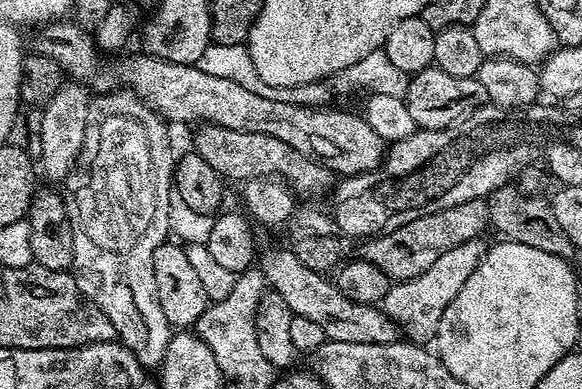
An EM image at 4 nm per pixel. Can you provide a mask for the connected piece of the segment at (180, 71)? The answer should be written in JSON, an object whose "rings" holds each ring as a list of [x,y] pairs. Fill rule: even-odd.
{"rings":[[[71,19],[47,23],[38,33],[38,52],[59,64],[72,82],[102,95],[112,92],[118,86],[115,84],[123,77],[124,83],[127,84],[124,86],[129,87],[130,92],[140,97],[148,107],[168,122],[196,120],[195,122],[220,125],[237,131],[273,135],[273,139],[281,139],[281,143],[289,143],[289,147],[301,151],[307,157],[314,157],[335,175],[369,172],[384,160],[384,140],[371,129],[371,125],[360,114],[355,115],[341,109],[327,109],[331,107],[316,108],[319,110],[314,113],[310,104],[296,103],[294,100],[278,101],[275,98],[278,96],[254,93],[241,87],[241,83],[233,83],[233,79],[209,75],[201,71],[198,65],[169,63],[150,55],[133,58],[122,73],[111,65],[103,65],[104,58],[94,36]]]}

